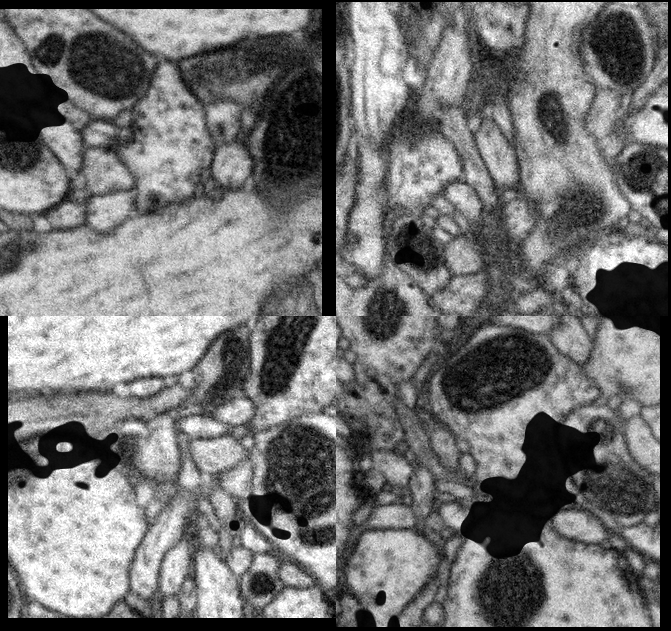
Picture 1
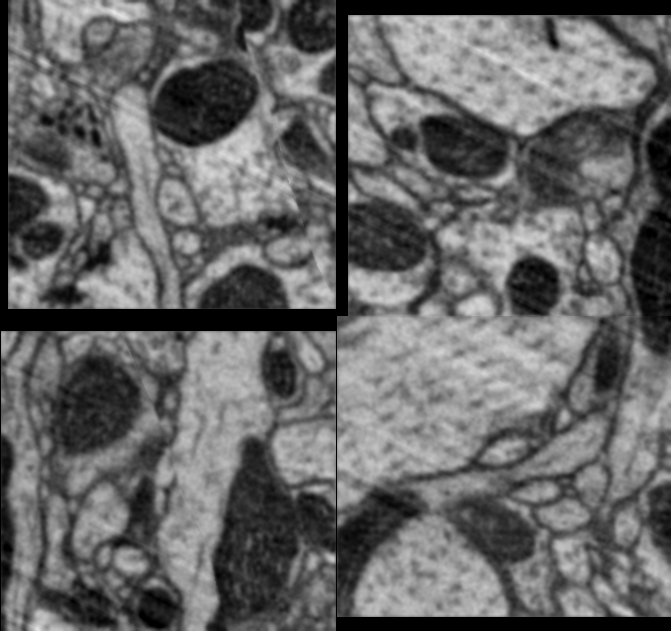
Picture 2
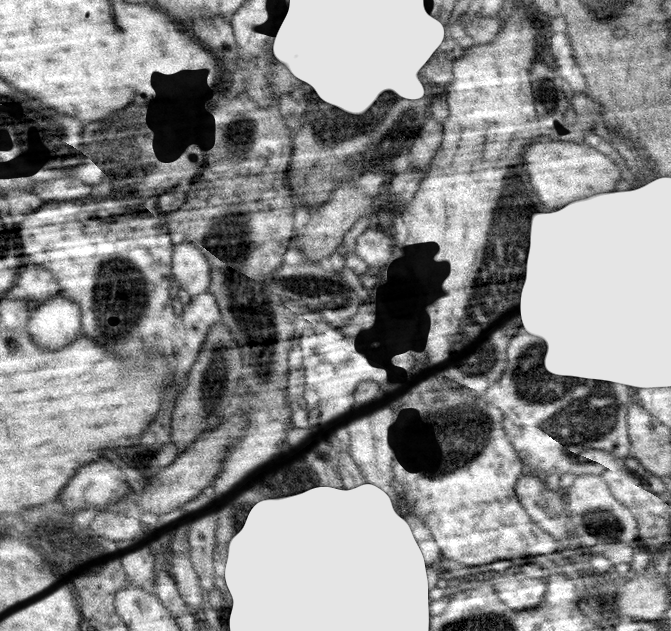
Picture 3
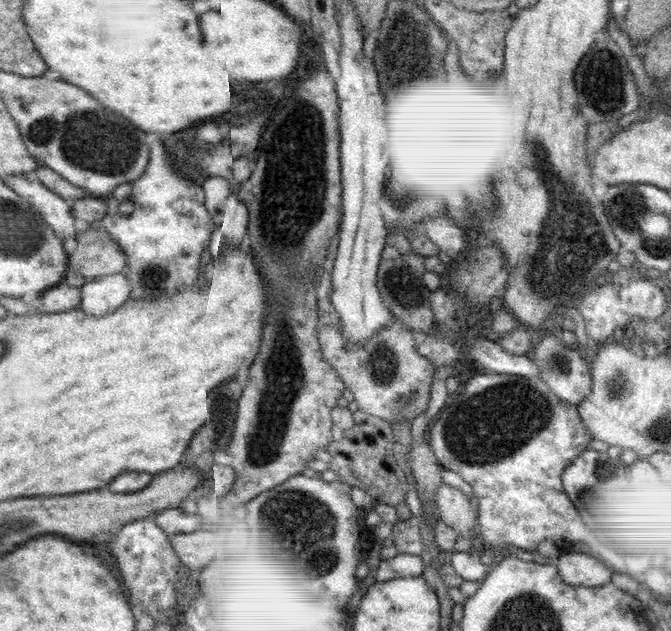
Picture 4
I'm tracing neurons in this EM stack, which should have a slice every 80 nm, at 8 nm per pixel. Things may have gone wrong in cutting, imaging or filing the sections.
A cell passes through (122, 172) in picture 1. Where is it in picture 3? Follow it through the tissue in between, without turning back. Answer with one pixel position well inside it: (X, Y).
(38, 285)

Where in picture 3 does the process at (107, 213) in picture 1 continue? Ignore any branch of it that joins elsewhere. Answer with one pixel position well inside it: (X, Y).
(59, 321)

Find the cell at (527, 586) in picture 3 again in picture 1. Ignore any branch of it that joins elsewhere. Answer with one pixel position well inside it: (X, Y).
(572, 523)

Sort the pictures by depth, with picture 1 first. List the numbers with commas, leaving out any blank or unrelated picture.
1, 4, 2, 3

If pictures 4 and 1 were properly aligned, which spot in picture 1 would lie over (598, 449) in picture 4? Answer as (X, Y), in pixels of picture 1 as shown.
(591, 405)

